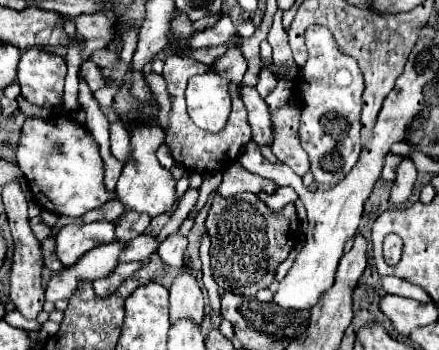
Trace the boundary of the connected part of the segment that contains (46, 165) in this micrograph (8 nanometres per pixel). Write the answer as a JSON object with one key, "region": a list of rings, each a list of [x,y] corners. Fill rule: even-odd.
{"region":[[[61,113],[49,121],[27,117],[21,127],[17,165],[31,187],[35,203],[55,215],[81,217],[83,213],[115,199],[115,193],[107,191],[103,183],[105,171],[97,141],[85,127],[75,127],[71,113]]]}

